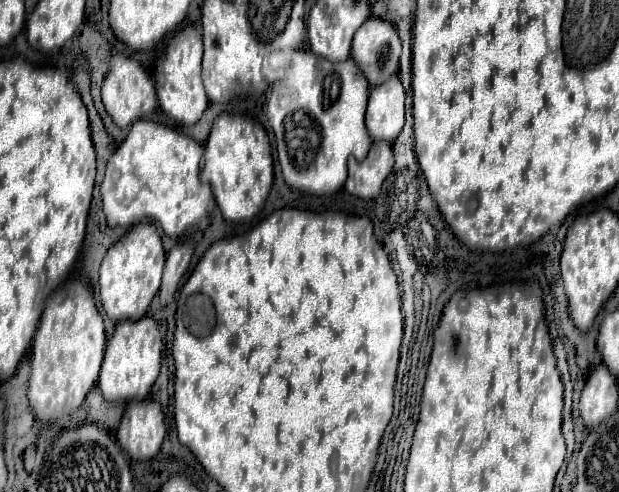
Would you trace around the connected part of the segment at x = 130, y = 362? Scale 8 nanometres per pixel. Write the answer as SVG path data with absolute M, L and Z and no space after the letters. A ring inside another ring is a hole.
M152 317L138 321L118 321L114 335L106 343L106 353L98 377L98 387L108 401L132 401L146 399L152 383L160 373L162 359L162 335Z

